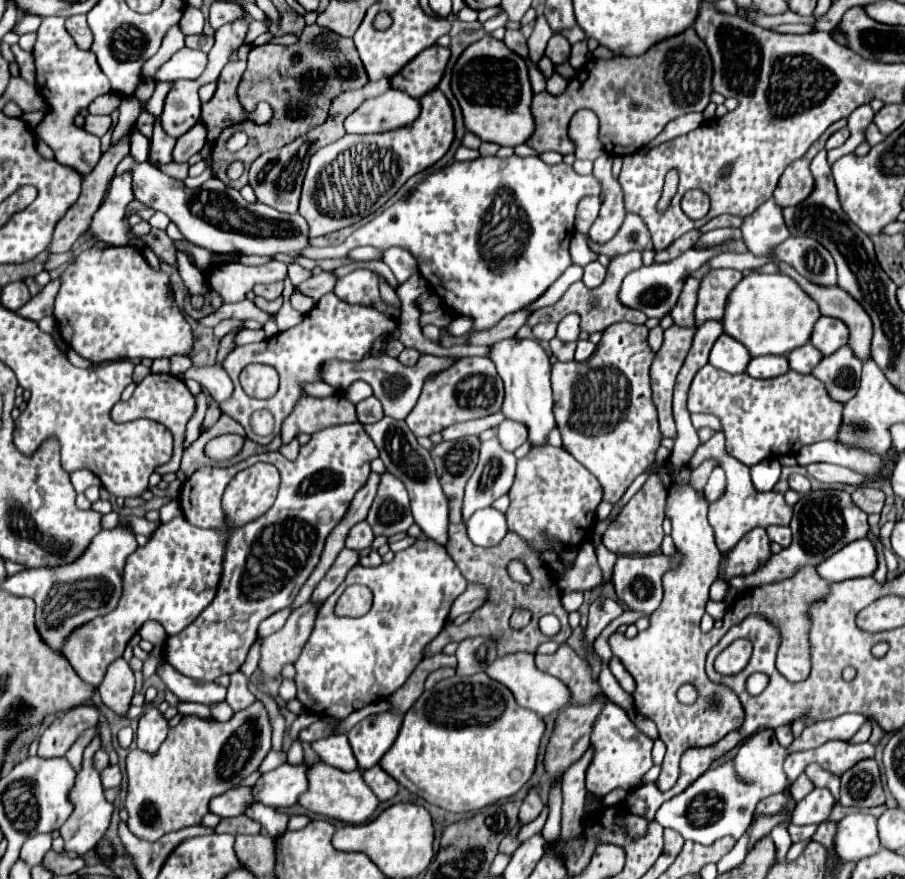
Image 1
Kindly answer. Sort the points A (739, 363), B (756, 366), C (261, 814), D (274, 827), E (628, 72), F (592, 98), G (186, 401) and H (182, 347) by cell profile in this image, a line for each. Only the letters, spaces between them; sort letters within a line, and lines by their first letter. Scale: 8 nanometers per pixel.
A
B
C D
E F
G
H

